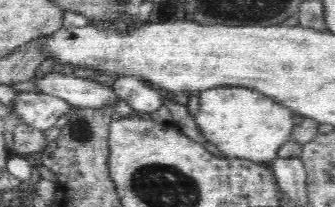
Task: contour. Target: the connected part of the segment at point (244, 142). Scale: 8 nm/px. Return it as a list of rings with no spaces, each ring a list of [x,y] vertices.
[[[221,86],[200,92],[199,109],[194,118],[197,127],[203,132],[207,140],[214,144],[226,158],[240,158],[256,164],[270,164],[278,158],[278,149],[282,144],[291,140],[291,130],[295,127],[294,122],[292,122],[293,113],[292,109],[263,95],[258,90],[240,86]]]

